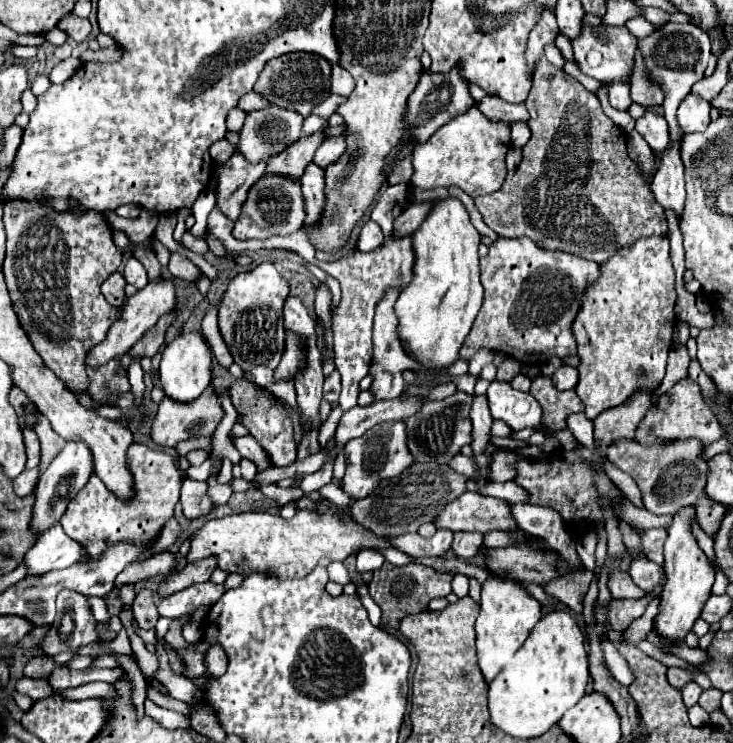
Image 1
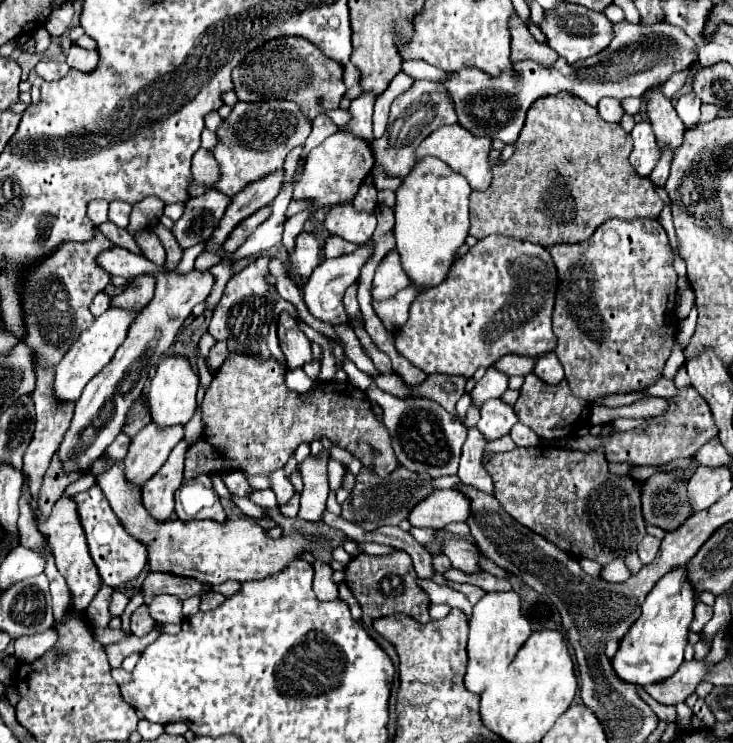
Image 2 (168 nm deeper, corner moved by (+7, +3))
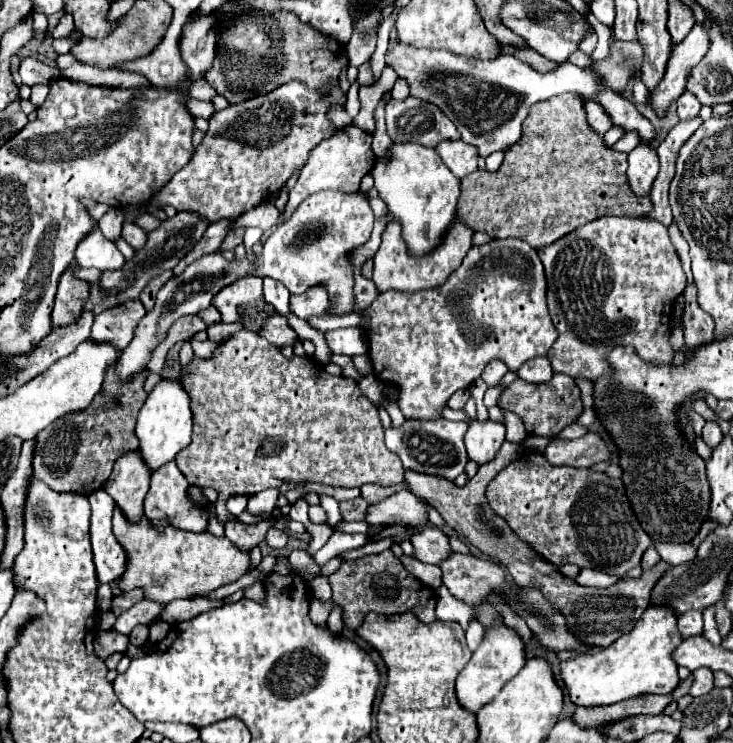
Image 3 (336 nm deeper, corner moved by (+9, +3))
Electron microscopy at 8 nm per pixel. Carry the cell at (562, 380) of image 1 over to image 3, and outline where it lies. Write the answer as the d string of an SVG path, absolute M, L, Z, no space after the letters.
M541 356L541 358L533 358L533 360L525 362L525 366L521 366L515 374L519 378L523 378L525 382L541 384L553 376L553 368L549 366L549 360L545 356Z

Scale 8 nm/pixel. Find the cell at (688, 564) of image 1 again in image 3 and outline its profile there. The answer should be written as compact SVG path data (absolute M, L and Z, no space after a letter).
M649 606L641 616L641 622L629 634L623 634L617 642L601 648L597 654L577 656L559 664L561 678L567 686L569 698L575 706L609 706L621 700L629 700L641 694L669 694L677 688L677 664L671 652L681 644L677 630L677 616L673 610L661 610L661 606Z

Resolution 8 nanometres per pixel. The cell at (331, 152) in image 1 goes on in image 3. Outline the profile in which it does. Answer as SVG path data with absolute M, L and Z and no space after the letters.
M353 124L337 130L337 134L333 134L333 138L321 142L321 146L317 146L317 150L313 150L313 154L309 156L309 162L301 170L295 188L289 192L285 216L289 218L289 214L293 214L297 210L297 206L303 202L303 198L307 198L309 194L315 194L317 190L357 192L361 178L365 174L369 174L369 170L373 166L375 166L375 154L371 150L371 134L363 132L361 128L357 128Z

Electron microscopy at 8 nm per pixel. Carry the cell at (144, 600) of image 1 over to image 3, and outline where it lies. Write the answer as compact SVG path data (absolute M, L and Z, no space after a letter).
M147 624L135 626L133 632L129 634L129 642L131 642L133 646L143 646L143 644L147 642L147 638L149 638L149 626L147 626Z

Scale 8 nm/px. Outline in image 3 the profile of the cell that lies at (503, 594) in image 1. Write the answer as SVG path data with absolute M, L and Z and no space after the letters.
M489 626L481 646L477 648L477 652L471 656L469 664L457 676L455 694L457 694L459 704L467 712L477 714L479 708L489 704L499 694L499 690L505 686L505 682L509 682L513 676L517 676L517 672L525 666L525 660L527 660L525 658L525 646L523 646L521 638L511 628Z

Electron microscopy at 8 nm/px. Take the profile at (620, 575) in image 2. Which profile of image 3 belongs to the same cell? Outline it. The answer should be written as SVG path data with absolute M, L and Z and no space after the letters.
M581 570L575 582L581 586L591 586L591 588L607 588L615 584L617 578L613 578L611 574L605 574L603 570Z

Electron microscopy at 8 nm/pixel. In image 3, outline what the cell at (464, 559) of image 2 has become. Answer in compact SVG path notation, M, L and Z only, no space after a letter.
M423 528L409 540L415 548L415 558L425 564L439 564L451 550L449 538L439 528Z

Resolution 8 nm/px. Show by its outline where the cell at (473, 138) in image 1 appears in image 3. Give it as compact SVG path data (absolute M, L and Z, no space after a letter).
M461 140L441 142L441 146L437 146L437 154L441 156L441 160L447 164L447 168L457 178L463 178L477 170L477 158L479 158L477 148L461 142Z

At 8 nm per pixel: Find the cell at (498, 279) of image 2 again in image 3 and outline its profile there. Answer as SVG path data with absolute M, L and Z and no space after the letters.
M493 240L491 244L483 244L483 246L473 246L469 250L469 254L463 258L461 266L447 278L447 282L443 286L437 288L427 288L427 290L419 290L419 292L397 292L397 290L389 290L389 292L381 292L373 304L369 308L365 308L361 312L361 316L367 320L363 324L365 332L367 332L367 340L369 340L369 358L375 370L375 378L381 380L383 384L393 384L399 388L399 408L403 412L405 418L413 418L413 420L439 420L441 412L447 404L447 400L461 388L469 388L473 384L473 380L477 380L483 372L483 368L487 366L489 360L497 358L503 360L509 370L519 370L521 364L525 364L527 360L535 358L535 356L547 356L549 348L553 346L553 342L557 340L557 330L549 318L547 312L547 300L545 300L545 290L547 290L547 282L545 282L545 274L543 274L543 264L537 256L537 250L533 250L527 242L523 240Z

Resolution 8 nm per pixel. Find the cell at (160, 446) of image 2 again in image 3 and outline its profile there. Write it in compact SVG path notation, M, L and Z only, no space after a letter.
M137 452L125 454L125 458L119 458L113 466L105 492L115 500L129 522L141 522L143 518L143 500L149 490L149 480L151 472Z

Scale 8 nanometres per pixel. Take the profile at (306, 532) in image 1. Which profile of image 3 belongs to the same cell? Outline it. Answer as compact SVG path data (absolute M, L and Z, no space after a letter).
M115 510L113 534L127 554L127 568L119 578L121 592L141 588L147 600L167 604L173 598L197 598L207 596L219 586L231 584L247 574L249 552L237 550L227 538L215 538L213 534L189 534L169 524L153 526L147 518L139 524L125 522L125 516Z

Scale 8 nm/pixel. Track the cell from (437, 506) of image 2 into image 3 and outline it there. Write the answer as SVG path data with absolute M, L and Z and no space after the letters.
M399 490L393 496L371 504L365 512L367 524L405 524L423 526L427 524L425 502L417 500L409 490Z

